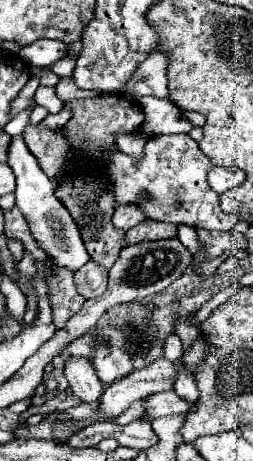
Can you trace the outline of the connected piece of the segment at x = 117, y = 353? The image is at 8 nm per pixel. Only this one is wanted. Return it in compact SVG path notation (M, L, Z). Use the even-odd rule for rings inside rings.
M100 336L94 338L92 350L94 350L94 356L92 356L94 370L96 370L96 376L100 378L102 384L112 384L134 370L130 354Z

